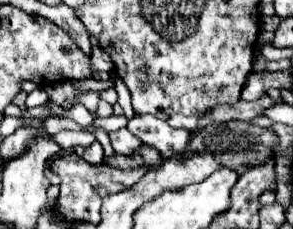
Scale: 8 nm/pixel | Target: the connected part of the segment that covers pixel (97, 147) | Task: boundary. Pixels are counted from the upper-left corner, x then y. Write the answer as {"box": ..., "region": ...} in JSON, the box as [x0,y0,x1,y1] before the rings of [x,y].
{"box":[74,141,104,165],"region":[[[94,141],[90,147],[76,147],[74,149],[74,153],[78,155],[78,157],[82,157],[82,159],[86,159],[88,163],[92,163],[92,165],[98,165],[98,163],[102,163],[104,161],[104,153],[102,153],[102,145],[98,143],[98,141]]]}

